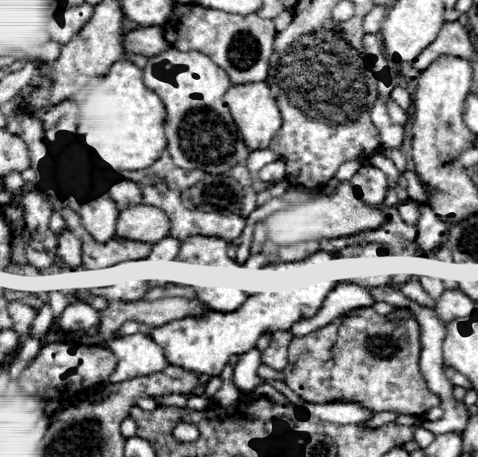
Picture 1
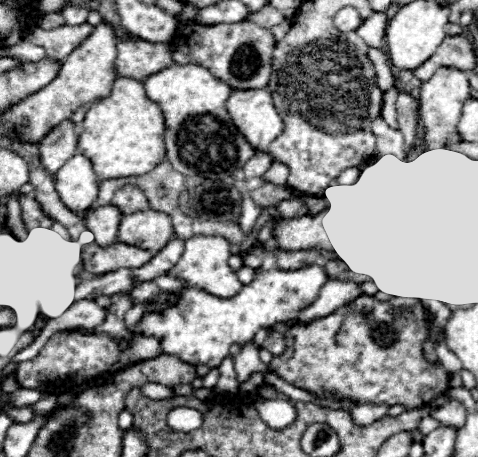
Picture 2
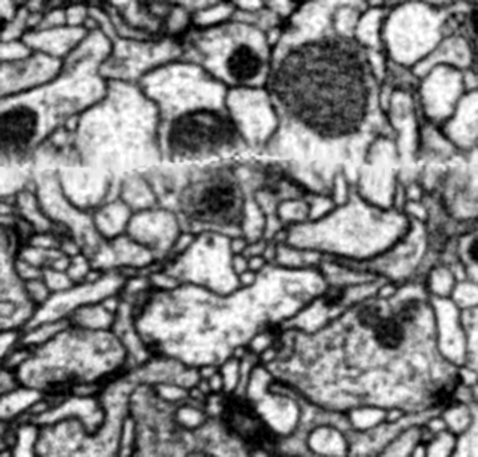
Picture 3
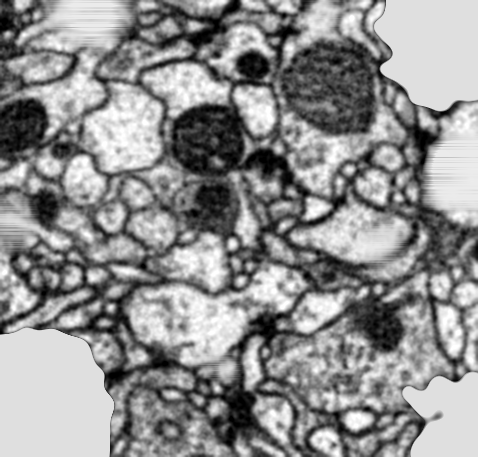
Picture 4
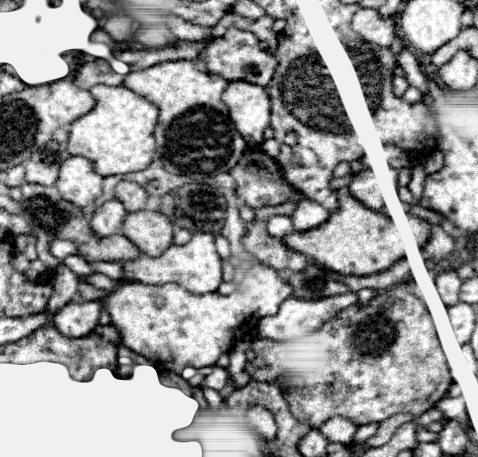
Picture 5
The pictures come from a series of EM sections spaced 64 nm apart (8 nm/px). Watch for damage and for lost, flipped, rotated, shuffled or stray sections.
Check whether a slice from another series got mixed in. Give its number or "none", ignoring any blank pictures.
none

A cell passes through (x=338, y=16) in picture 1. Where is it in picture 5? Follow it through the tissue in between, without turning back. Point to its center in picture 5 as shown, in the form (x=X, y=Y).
(x=367, y=23)

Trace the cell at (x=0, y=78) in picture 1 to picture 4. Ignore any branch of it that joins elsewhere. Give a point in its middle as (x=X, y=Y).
(x=34, y=68)

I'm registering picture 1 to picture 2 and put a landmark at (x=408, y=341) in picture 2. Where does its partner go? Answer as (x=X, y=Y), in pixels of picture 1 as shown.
(x=408, y=351)

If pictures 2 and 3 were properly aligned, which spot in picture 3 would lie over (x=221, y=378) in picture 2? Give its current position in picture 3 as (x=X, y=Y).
(x=225, y=378)

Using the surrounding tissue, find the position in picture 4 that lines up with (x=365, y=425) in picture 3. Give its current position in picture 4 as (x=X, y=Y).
(x=361, y=425)

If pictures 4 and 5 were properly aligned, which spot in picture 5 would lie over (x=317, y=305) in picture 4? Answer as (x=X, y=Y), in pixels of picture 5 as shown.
(x=305, y=311)

